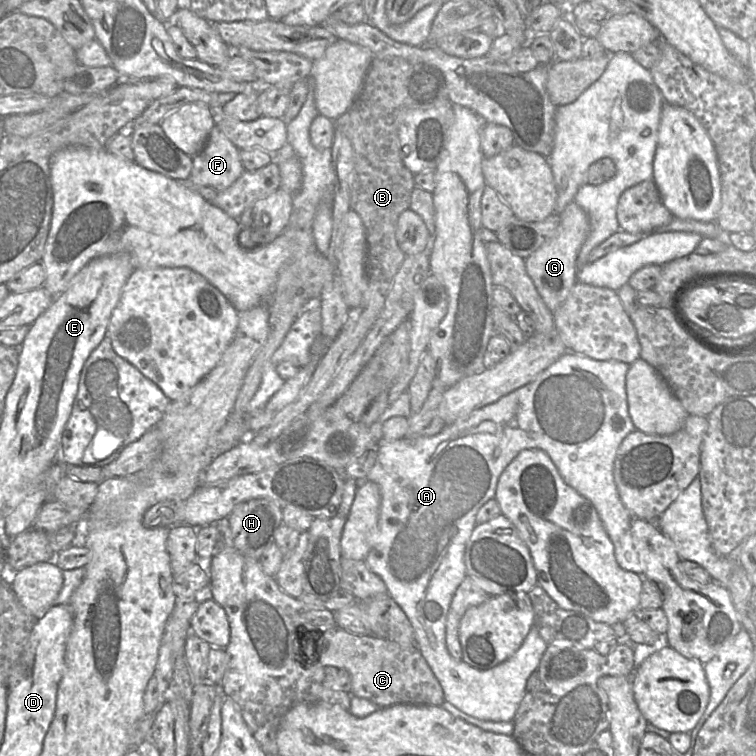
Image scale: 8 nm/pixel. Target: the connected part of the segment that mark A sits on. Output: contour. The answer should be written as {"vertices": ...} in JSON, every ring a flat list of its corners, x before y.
{"vertices":[[567,351,525,386,446,425,434,436,379,443,376,462,364,480,375,482,381,494,377,527,365,562,383,580,389,595,408,617,418,649,439,681,445,701,474,718,513,721,527,680,537,670,548,647,533,625,511,657,491,669,478,670,462,660,455,660,446,646,447,614,457,588,467,576,465,549,477,526,477,513,487,501,494,499,501,474,521,451,540,449,549,455,565,483,594,506,614,545,618,565,644,577,646,564,635,547,632,534,634,516,622,503,613,476,617,450,623,439,635,430,628,412,625,386,629,367,618,360,594,360]]}

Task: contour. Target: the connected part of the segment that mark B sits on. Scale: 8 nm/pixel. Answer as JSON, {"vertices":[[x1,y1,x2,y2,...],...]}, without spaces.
{"vertices":[[401,57,374,58,367,70,363,86,358,97,343,115,333,121,334,128,342,131,349,139,354,152,354,168,351,174,350,209,361,218,366,231,367,240,367,287,360,306,349,308,345,323,336,338,323,353,313,375,300,396,290,405,281,410,269,426,249,436,258,445,266,445,275,440,282,431,322,395,332,378,336,376,346,360,362,343,375,321,379,317,393,278,400,265,407,257,400,249,396,240,396,228,399,215,409,209,411,193,416,187,414,174,404,165,400,155,398,137,399,113,408,108,431,108,435,103,449,100,443,73,436,67,420,62,412,62]]}

